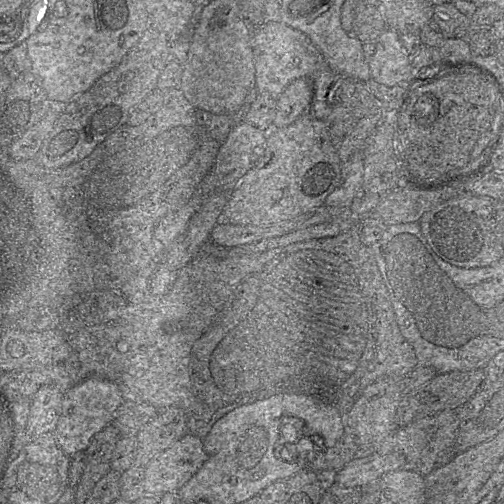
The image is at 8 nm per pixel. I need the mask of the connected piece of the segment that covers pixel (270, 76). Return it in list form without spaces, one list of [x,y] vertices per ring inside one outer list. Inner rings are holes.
[[[270,21],[258,27],[254,35],[254,63],[258,93],[280,95],[293,81],[310,77],[313,83],[311,115],[319,120],[327,120],[332,110],[330,88],[341,75],[332,70],[307,35],[282,21]]]

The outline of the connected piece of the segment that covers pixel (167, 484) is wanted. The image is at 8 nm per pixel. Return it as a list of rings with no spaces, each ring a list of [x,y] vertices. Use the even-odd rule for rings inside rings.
[[[191,433],[185,434],[148,462],[144,468],[143,493],[177,493],[207,458],[203,439]]]

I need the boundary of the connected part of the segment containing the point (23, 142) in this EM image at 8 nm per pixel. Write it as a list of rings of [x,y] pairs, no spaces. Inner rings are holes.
[[[51,101],[48,113],[39,122],[27,129],[28,133],[9,145],[9,155],[15,160],[34,159],[66,104]]]

